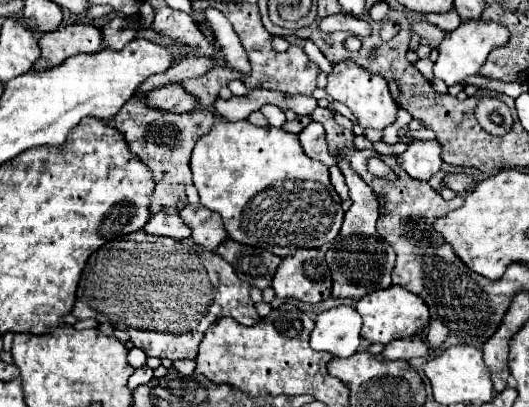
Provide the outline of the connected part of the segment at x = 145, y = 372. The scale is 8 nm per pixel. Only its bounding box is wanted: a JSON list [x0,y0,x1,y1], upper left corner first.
[129,365,153,391]

